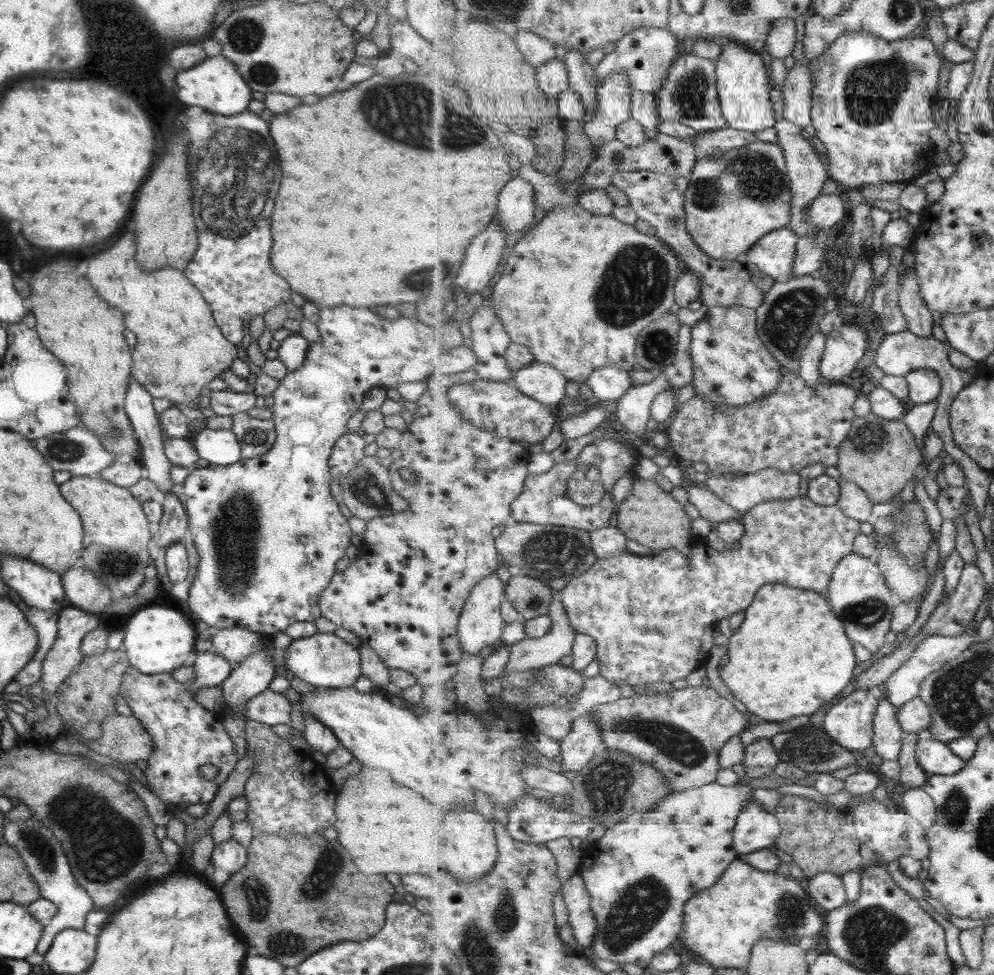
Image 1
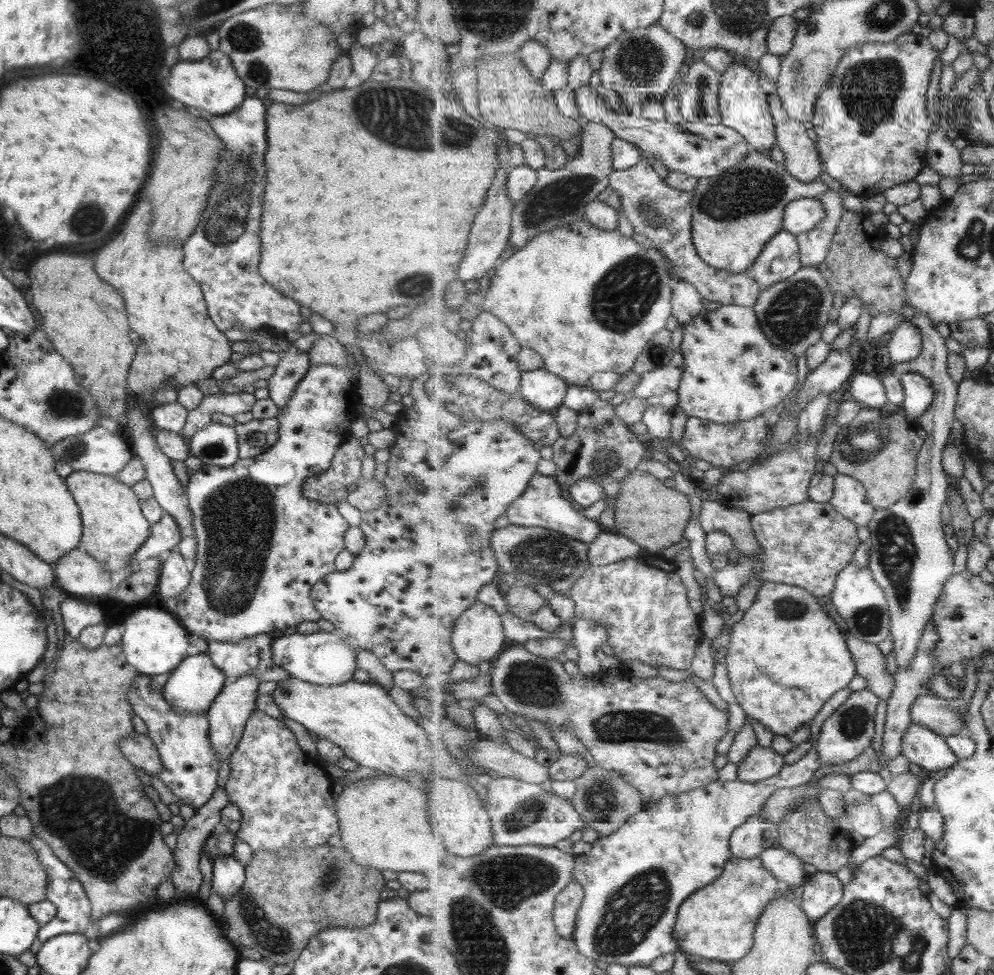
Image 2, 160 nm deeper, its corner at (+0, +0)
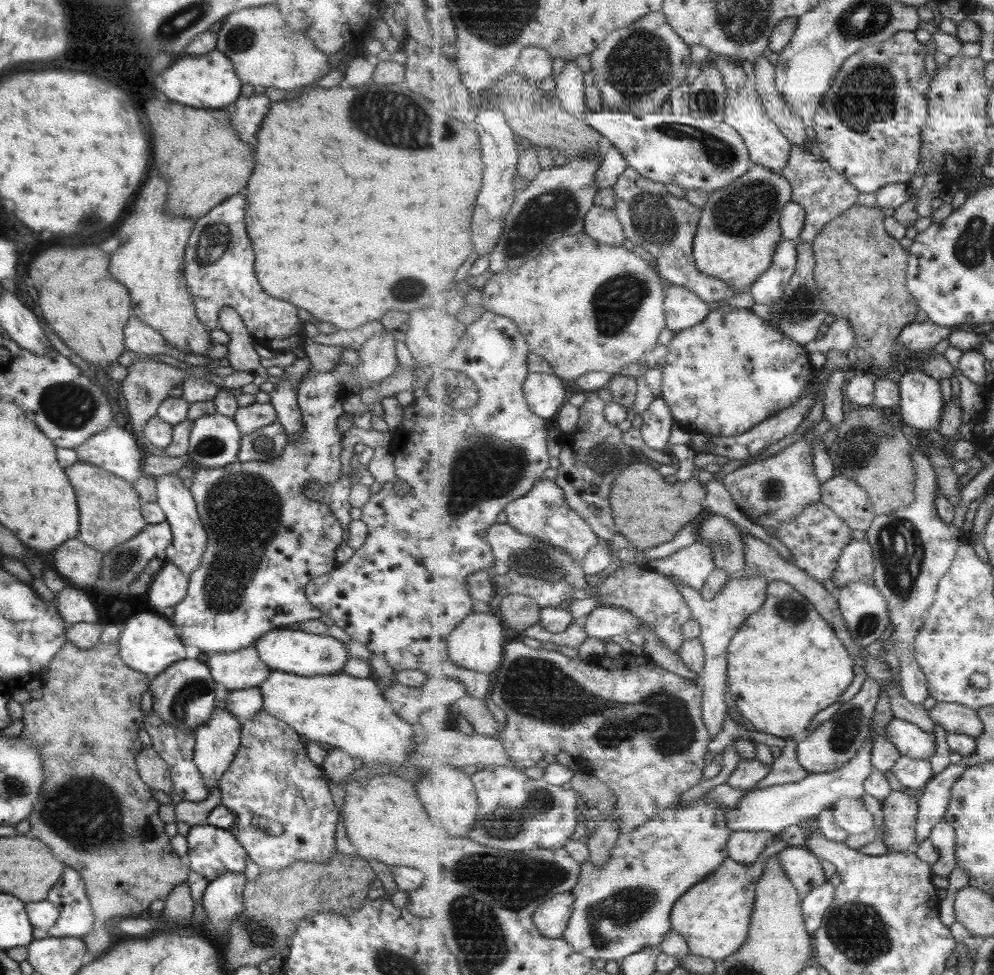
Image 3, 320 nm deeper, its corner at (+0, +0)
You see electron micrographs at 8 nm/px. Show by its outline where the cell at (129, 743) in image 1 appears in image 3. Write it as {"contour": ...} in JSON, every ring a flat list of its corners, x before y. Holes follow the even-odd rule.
{"contour":[[144,746,140,749,135,764,138,777,149,788,165,794,173,792,168,767,151,747]]}

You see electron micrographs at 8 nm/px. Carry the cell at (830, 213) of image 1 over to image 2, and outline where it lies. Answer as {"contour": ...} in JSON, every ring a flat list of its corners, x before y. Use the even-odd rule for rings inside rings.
{"contour":[[819,198,793,200,786,206,784,230,791,234,809,231,826,217,826,210]]}

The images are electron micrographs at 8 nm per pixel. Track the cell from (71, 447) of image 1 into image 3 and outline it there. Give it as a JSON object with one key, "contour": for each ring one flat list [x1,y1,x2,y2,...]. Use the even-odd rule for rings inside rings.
{"contour":[[117,425,92,434,73,450,79,461,98,466,128,483,142,474,143,452,135,436]]}

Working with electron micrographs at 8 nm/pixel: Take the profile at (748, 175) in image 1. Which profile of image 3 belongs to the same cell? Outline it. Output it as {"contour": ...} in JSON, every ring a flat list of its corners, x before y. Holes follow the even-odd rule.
{"contour":[[755,164,733,184,710,193,709,202,702,209,698,233,694,238,694,257,698,269,706,275,723,279,731,289,745,292,767,272,774,261,776,250,783,239,780,218,782,210,794,194,794,187,782,175,762,164]]}

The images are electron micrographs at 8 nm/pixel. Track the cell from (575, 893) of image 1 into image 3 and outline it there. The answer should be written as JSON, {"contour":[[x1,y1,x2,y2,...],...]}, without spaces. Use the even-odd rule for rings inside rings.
{"contour":[[572,890,556,894,535,911,534,923,543,935,553,939,561,939,572,917,574,904,575,895]]}

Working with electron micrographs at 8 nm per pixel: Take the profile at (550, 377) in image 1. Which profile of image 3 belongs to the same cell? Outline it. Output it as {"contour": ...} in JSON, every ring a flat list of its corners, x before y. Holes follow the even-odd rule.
{"contour":[[529,373,524,393,532,411,541,418,554,421,562,406,567,403,569,384,555,373]]}

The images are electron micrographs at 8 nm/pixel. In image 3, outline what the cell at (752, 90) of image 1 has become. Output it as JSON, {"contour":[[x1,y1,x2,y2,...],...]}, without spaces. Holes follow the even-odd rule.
{"contour":[[752,86,729,90,724,121,734,126,739,134,742,134,743,141,746,143,755,164,762,164,779,173,787,166,793,149,790,138,787,138,787,135,783,134,782,130,774,123,774,119,770,117,766,107,763,106,759,92]]}

